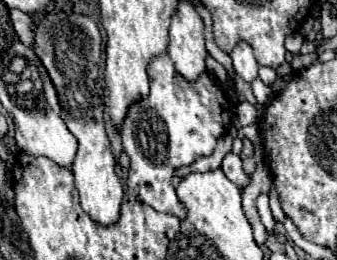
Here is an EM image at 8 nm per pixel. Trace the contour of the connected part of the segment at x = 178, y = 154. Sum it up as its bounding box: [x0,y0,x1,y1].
[119,53,233,219]

